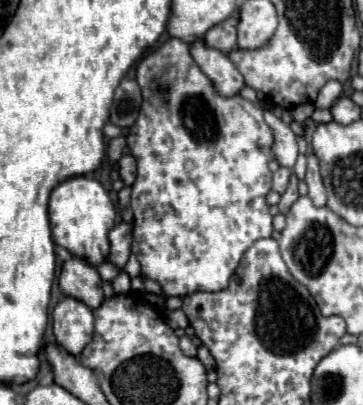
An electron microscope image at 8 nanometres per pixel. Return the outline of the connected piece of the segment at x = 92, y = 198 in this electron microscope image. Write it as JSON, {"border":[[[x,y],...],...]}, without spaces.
{"border":[[[76,176],[58,184],[50,194],[50,228],[58,246],[66,248],[72,256],[86,260],[90,266],[102,264],[110,254],[108,232],[114,226],[114,206],[100,182],[88,176]]]}

